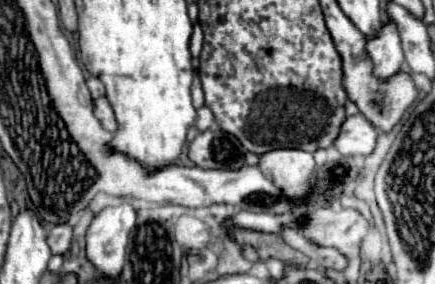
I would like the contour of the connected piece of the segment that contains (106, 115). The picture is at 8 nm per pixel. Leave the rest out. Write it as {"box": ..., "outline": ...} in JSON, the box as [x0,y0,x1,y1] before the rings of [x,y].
{"box":[94,98,118,132],"outline":[[[98,98],[94,100],[94,116],[100,120],[100,124],[108,130],[108,132],[116,132],[118,128],[118,122],[114,118],[114,112],[112,112],[112,106],[106,98]]]}

